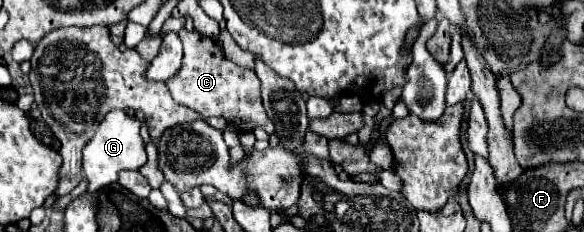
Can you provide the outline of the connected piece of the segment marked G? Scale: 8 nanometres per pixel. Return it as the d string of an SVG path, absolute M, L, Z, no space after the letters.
M110 111L102 119L96 135L84 147L82 169L90 181L88 191L98 191L98 189L118 181L120 171L140 169L146 163L146 151L144 151L144 139L140 135L140 127L142 127L142 123L124 111Z

